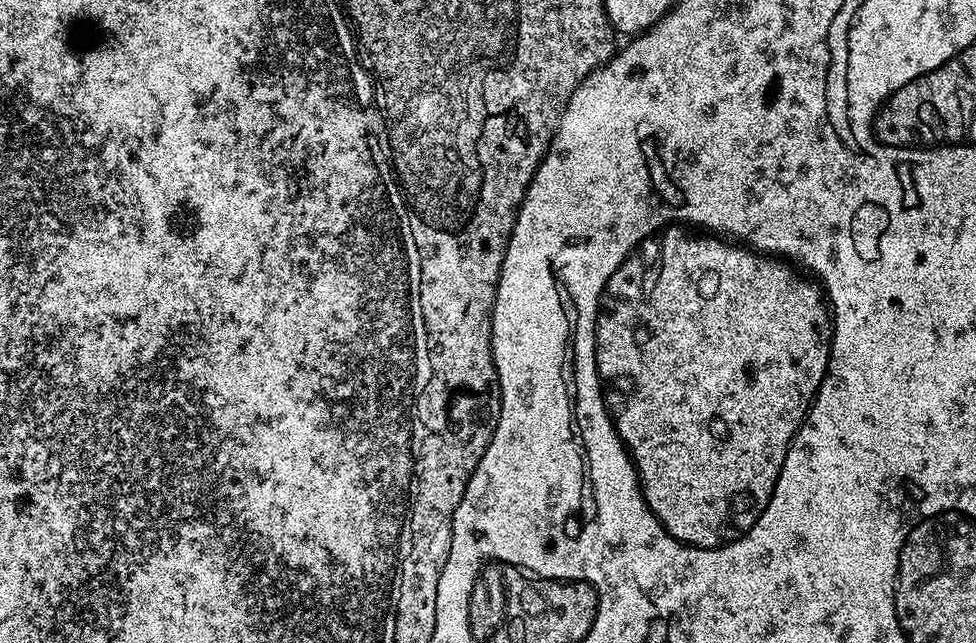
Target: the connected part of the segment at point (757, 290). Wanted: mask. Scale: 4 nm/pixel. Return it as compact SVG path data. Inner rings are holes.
M672 226L649 236L638 245L634 255L615 277L610 295L597 315L596 371L600 373L606 389L609 413L640 476L644 501L658 517L661 526L683 544L691 544L693 548L723 548L753 528L774 494L788 445L804 423L820 383L828 373L833 317L819 283L811 279L803 280L799 274L795 267L789 266L783 259L761 254L736 242L725 242L708 234L693 234L683 227Z

